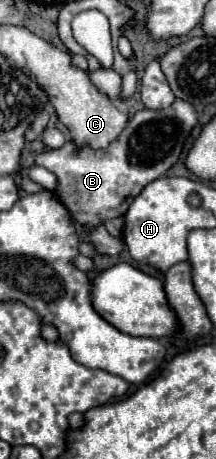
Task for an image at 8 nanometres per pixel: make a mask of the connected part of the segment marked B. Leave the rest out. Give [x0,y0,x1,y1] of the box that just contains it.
[35,99,195,227]

